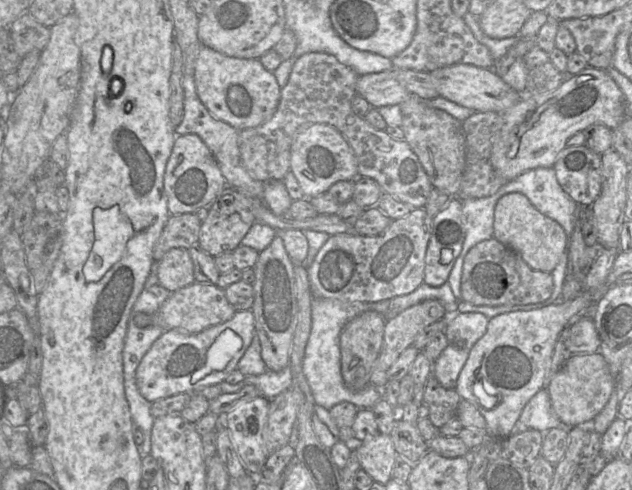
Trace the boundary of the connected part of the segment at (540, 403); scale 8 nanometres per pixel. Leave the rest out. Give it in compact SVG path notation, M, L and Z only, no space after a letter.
M546 388L540 389L525 405L519 420L528 429L536 429L542 433L542 438L552 428L572 429L562 423L555 413L549 392Z

